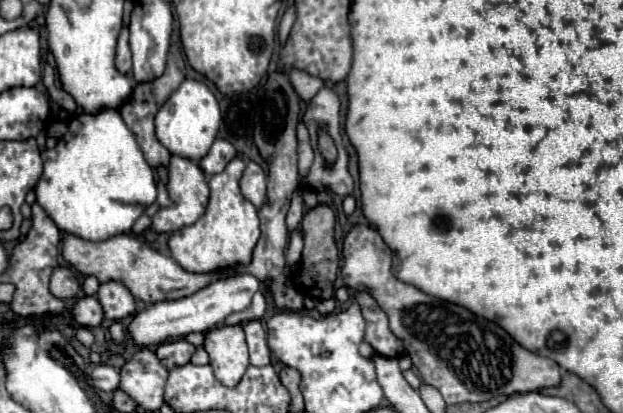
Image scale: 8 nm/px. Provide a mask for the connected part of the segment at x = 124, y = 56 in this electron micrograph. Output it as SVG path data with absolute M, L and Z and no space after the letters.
M122 29L120 37L118 37L114 63L120 73L128 73L132 69L132 55L130 55L130 47L128 47L128 29Z

